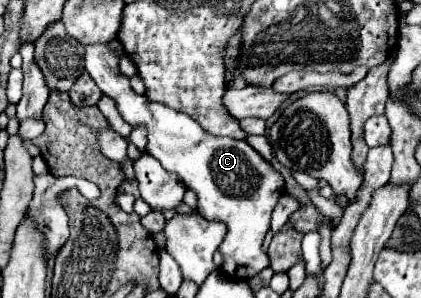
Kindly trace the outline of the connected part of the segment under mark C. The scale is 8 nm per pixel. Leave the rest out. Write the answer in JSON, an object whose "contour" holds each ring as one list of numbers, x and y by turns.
{"contour":[[107,45,85,47,85,69,95,79,97,87,117,103,121,117,129,125,145,127,147,153,153,155,167,171,179,175,187,189,197,193,197,199,199,199,197,211,205,219,223,221,227,225,227,235,219,247,219,251,223,253,223,265,221,265,223,273,229,275,231,279,235,279,235,277,253,277,259,271,263,271,269,265,269,257,267,257,267,253,263,253,261,243,265,239,265,233,269,231,271,213,273,213,277,201,285,195,283,175,277,169,273,169,273,165,267,159,263,159,247,141,235,141,231,137,215,137,215,135,203,131,203,127,199,127,199,123,195,123,195,119,191,119,189,115,183,115,181,111,175,111,163,103,153,103,145,95,131,91,129,77,123,75,119,69,119,55,115,55,115,51,111,51]]}

